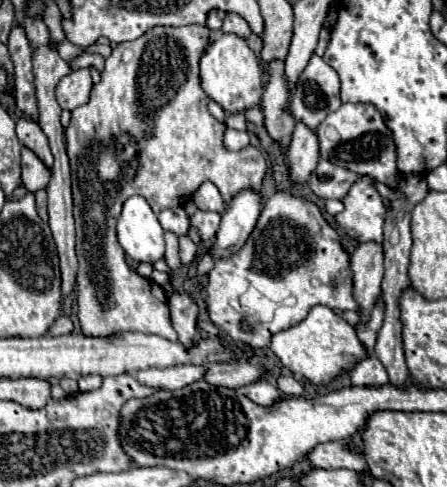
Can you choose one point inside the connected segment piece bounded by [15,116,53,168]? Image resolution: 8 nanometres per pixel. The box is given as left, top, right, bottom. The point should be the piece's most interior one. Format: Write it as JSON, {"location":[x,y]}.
{"location":[29,133]}

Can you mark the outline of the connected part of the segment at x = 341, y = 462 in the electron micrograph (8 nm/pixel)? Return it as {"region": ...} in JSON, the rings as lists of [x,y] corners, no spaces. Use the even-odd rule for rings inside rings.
{"region":[[[325,442],[317,444],[305,454],[311,466],[315,468],[349,468],[349,470],[367,470],[363,454],[353,454],[343,442]]]}

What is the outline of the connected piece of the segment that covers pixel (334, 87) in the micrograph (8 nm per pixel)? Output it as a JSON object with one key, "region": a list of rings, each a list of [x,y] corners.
{"region":[[[313,54],[305,72],[297,80],[291,114],[295,122],[303,122],[315,132],[327,114],[335,112],[339,106],[339,76],[329,64],[323,62],[323,58]]]}

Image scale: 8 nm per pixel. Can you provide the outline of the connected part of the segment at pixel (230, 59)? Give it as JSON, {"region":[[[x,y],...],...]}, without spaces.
{"region":[[[221,32],[211,40],[201,54],[201,86],[209,98],[213,98],[225,112],[243,112],[259,104],[263,96],[261,64],[255,52],[247,46],[247,40],[237,34]]]}

